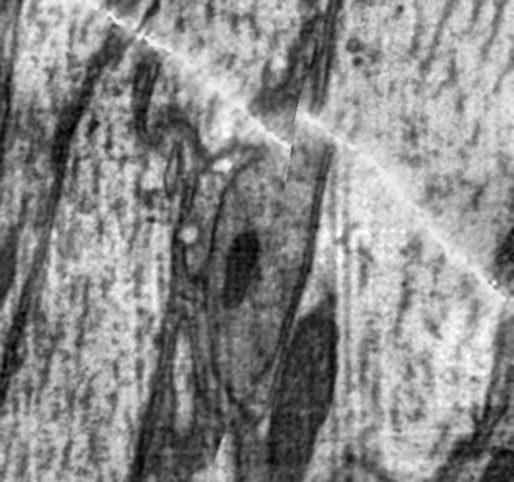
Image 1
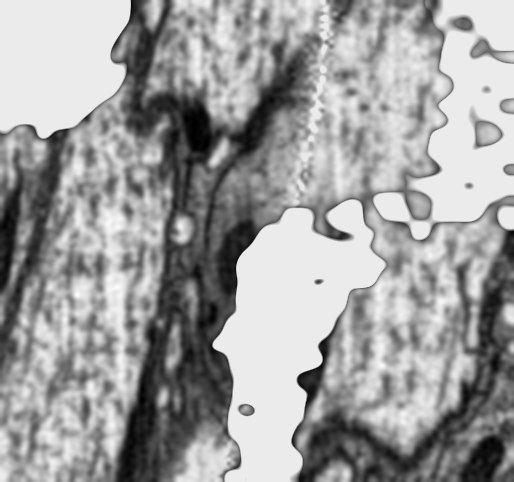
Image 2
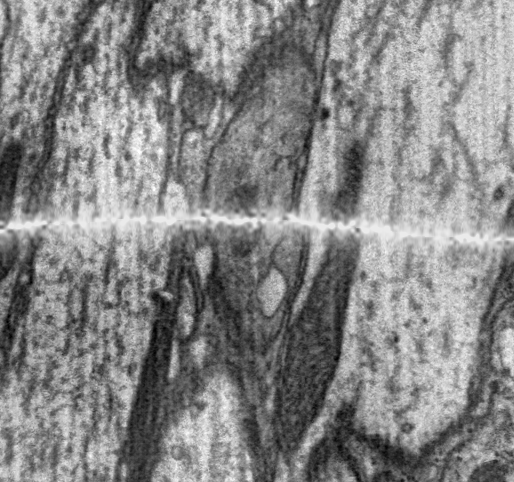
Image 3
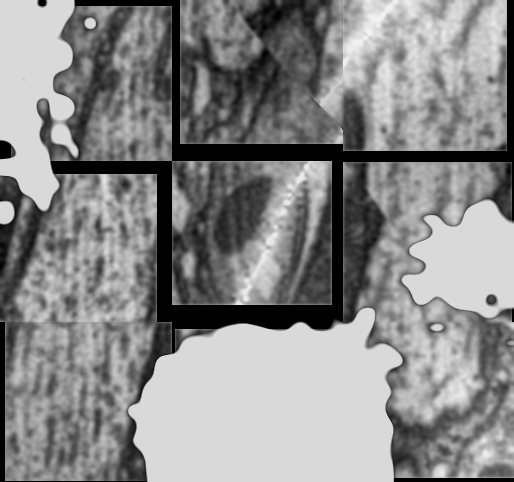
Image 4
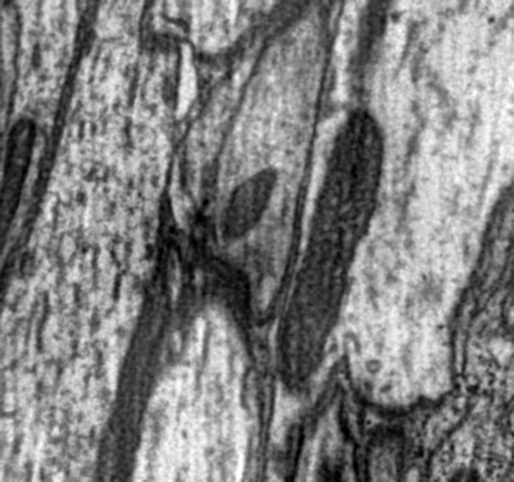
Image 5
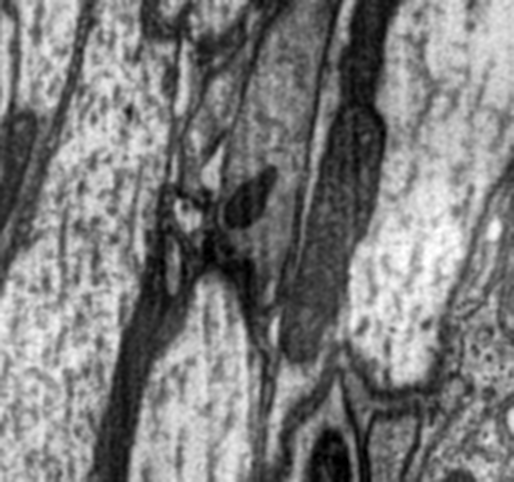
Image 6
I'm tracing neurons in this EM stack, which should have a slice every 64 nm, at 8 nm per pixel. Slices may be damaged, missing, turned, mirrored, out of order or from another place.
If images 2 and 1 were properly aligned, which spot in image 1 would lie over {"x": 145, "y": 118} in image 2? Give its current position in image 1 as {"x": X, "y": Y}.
{"x": 152, "y": 118}

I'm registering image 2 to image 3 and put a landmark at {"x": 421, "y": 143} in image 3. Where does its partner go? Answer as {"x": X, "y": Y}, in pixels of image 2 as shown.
{"x": 433, "y": 118}

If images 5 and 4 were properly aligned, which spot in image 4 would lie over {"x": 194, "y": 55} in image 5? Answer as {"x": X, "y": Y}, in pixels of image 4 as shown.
{"x": 208, "y": 60}

